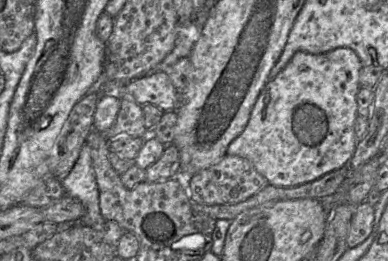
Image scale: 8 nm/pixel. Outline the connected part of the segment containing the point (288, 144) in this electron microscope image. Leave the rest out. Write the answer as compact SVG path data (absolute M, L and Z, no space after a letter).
M339 47L322 54L296 52L288 64L267 82L260 92L243 132L228 146L227 154L247 159L268 181L278 187L292 187L312 182L323 175L349 166L356 149L354 124L362 63L356 52Z

